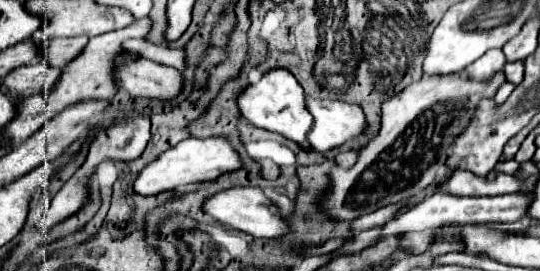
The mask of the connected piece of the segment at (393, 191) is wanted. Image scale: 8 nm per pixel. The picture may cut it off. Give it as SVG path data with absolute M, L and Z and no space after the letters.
M504 72L496 74L490 84L478 84L466 78L460 78L460 74L448 74L448 76L430 76L422 78L420 82L414 82L406 86L398 94L390 94L382 100L382 118L378 132L368 140L368 144L358 152L358 160L352 168L342 168L338 164L332 164L332 170L328 174L328 186L318 194L318 212L326 214L332 222L348 222L362 214L370 214L382 206L396 204L400 200L410 200L424 188L428 188L436 178L436 172L442 168L446 160L446 150L452 144L452 140L468 126L470 118L476 112L476 104L482 98L492 98L500 84L504 82Z

